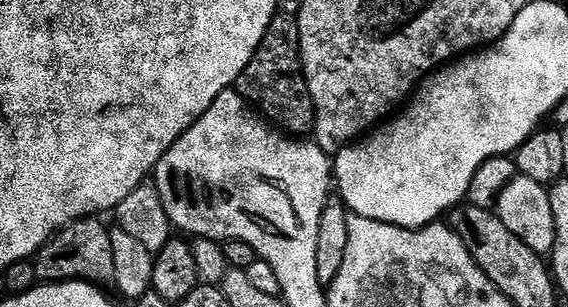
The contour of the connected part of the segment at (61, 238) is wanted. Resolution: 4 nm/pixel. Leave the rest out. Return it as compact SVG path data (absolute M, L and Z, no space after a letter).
M96 217L78 219L48 240L45 247L40 248L32 259L39 282L87 282L96 285L103 282L104 275L113 276L115 265L110 229L102 221Z

